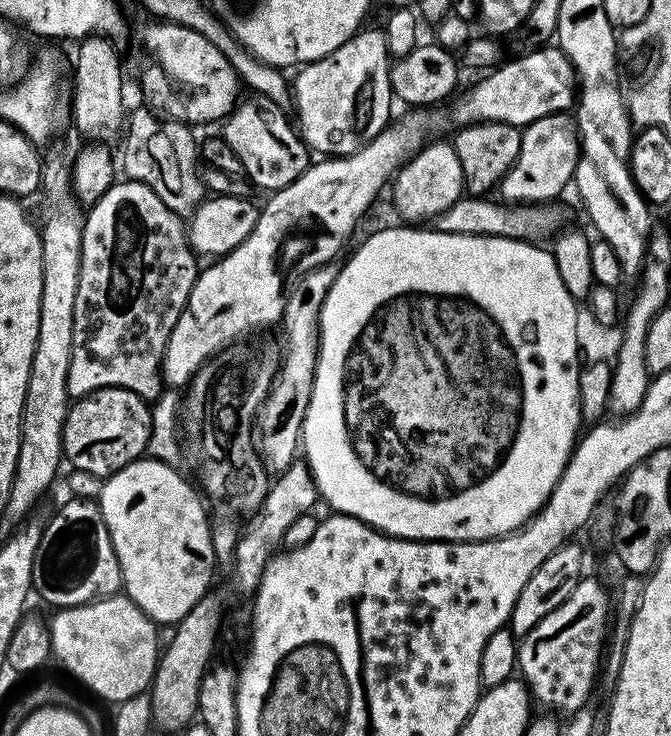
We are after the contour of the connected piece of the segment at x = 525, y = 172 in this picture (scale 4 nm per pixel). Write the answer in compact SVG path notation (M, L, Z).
M557 114L538 118L523 129L516 167L507 172L500 181L499 199L509 204L543 204L555 201L555 196L567 184L569 186L573 183L580 154L580 138L571 115Z

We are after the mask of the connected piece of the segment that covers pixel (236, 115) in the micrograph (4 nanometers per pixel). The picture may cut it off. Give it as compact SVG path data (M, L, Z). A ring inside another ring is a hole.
M265 98L253 99L236 105L223 123L225 126L222 137L237 155L238 161L242 162L243 175L257 189L265 188L265 193L271 194L290 186L294 178L306 171L310 163L310 149L304 143L301 133L294 127L293 121L288 121L288 112L283 107Z

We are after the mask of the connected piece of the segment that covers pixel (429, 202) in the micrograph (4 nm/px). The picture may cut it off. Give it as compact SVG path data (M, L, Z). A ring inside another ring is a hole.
M429 143L420 149L404 167L396 173L390 184L392 200L396 208L405 216L408 222L424 222L420 220L435 221L442 210L450 210L454 202L465 195L464 175L462 162L458 162L458 154L451 143Z

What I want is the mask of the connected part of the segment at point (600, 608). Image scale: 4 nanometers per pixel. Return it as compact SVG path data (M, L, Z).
M596 578L579 579L569 597L566 598L557 609L551 610L550 614L546 614L546 618L542 618L542 622L538 622L538 626L534 626L534 630L530 630L525 636L523 636L516 649L518 672L524 683L528 685L531 699L535 701L535 703L537 700L537 702L544 707L541 709L547 710L549 713L561 714L560 712L565 712L565 714L571 714L584 708L589 703L589 701L587 701L588 695L591 694L592 687L596 684L596 675L600 672L600 655L604 652L604 639L608 636L608 618L610 622L610 608L608 612L608 592L597 580L598 579Z

